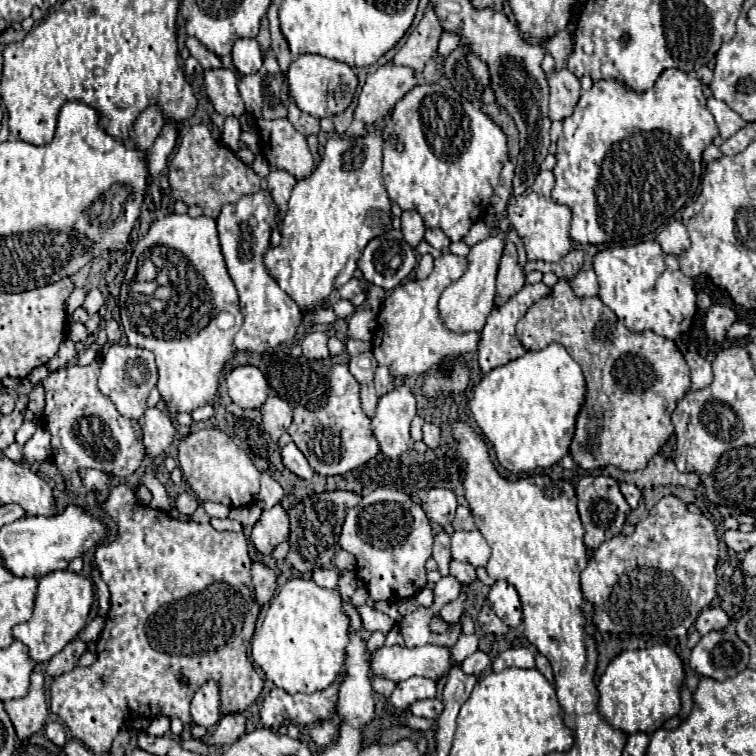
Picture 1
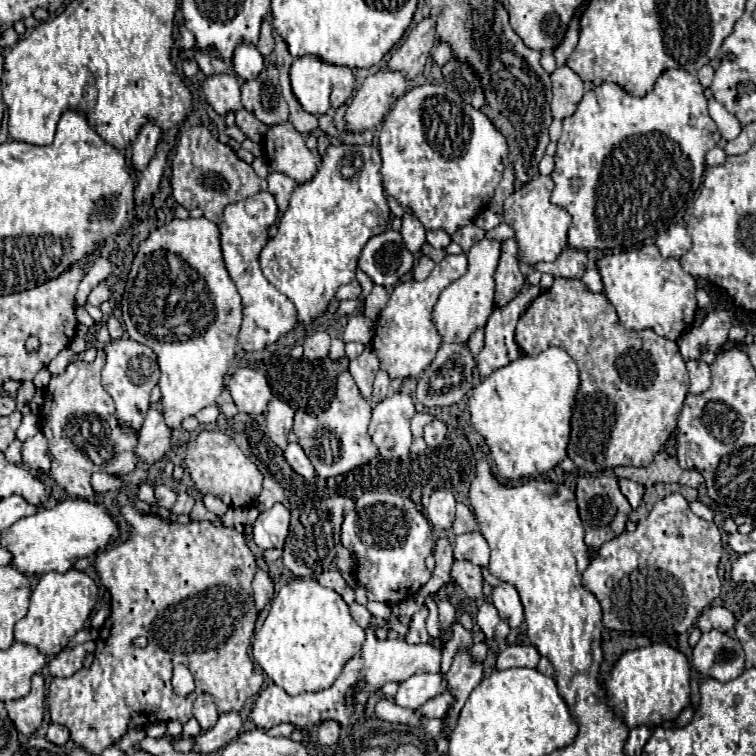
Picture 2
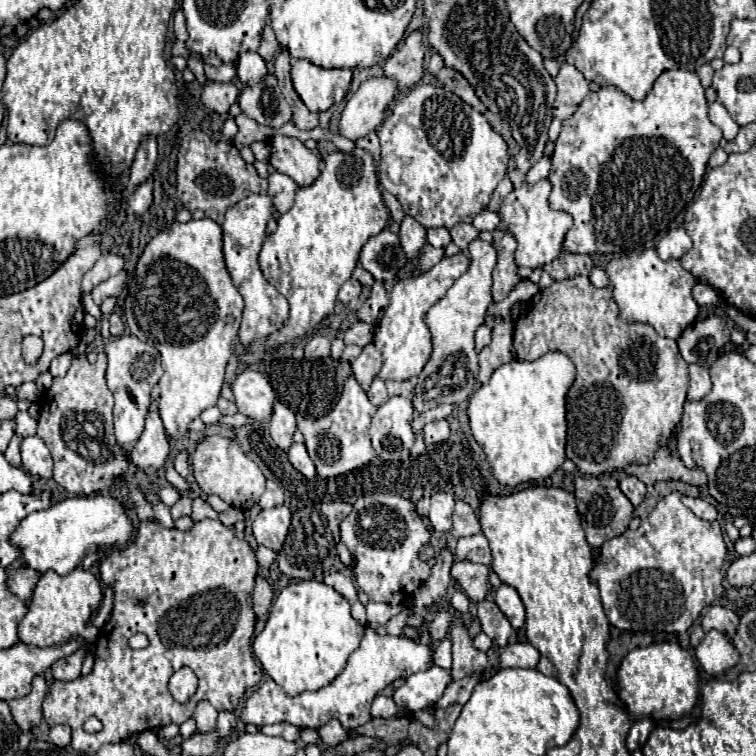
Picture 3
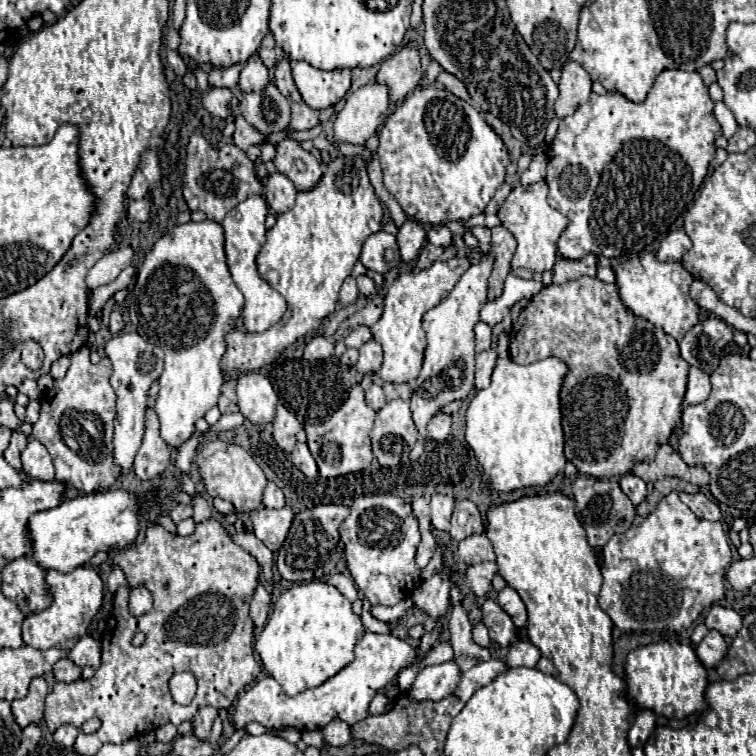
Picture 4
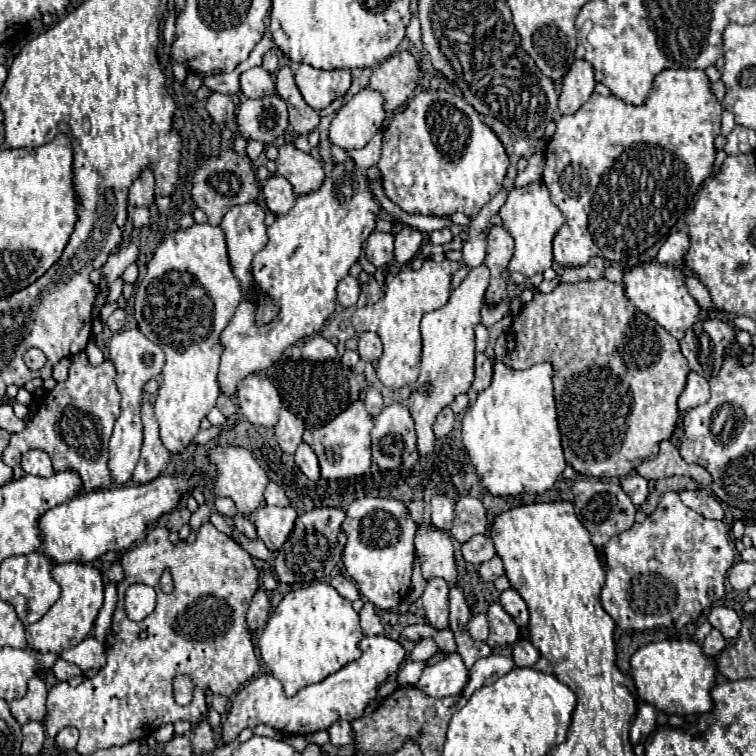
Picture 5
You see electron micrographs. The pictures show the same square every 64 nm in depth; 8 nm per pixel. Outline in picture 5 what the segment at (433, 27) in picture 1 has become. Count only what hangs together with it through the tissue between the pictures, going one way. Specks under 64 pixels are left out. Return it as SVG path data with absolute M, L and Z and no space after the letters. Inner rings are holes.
M400 52L398 56L384 60L380 68L372 72L368 88L380 92L384 96L384 110L392 112L414 96L418 76L418 60L408 52Z

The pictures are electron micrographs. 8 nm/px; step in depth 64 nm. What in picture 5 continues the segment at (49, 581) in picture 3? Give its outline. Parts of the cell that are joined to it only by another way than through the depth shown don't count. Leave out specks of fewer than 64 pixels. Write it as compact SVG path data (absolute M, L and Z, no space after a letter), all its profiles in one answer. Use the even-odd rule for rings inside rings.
M80 562L56 564L52 570L52 576L62 588L60 598L52 604L52 608L46 612L46 616L42 620L26 626L28 644L30 644L30 648L34 648L38 652L62 652L66 648L80 644L90 634L94 618L104 602L102 574L92 564L80 564Z

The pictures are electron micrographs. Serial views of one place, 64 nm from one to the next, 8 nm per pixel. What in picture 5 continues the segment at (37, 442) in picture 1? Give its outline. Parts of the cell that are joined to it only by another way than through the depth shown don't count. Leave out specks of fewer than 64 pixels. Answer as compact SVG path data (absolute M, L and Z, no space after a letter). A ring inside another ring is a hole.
M28 450L22 456L22 470L24 470L24 474L34 474L34 476L52 476L54 474L50 456L42 450Z

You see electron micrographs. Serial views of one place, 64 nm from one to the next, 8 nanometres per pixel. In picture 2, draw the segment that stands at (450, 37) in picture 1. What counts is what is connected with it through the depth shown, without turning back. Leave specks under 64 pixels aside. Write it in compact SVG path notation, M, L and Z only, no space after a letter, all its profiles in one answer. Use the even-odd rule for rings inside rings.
M438 42L434 45L431 56L433 61L442 67L452 58L451 52L449 44Z

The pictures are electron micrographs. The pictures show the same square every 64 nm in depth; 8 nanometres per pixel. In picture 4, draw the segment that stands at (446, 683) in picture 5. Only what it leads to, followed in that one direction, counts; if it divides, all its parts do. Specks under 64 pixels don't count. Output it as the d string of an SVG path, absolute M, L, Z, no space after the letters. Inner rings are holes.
M454 660L426 666L406 694L410 694L414 700L442 700L456 690L460 676L462 672Z

